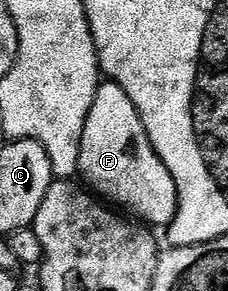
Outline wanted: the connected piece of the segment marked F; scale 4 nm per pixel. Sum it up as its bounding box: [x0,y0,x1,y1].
[79,81,176,228]

